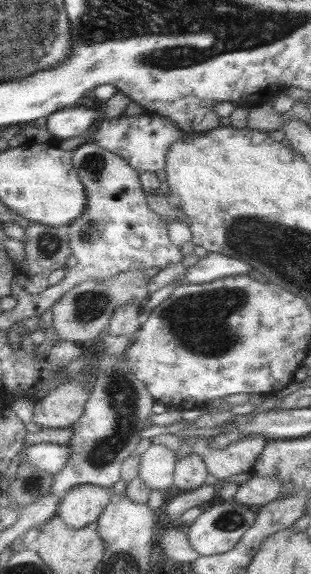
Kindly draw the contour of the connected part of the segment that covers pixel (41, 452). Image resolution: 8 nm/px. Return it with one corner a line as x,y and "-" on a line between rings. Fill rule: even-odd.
36,443
29,446
22,446
22,458
20,464
33,464
41,473
52,475
61,472
69,457
69,446
55,445
52,443

